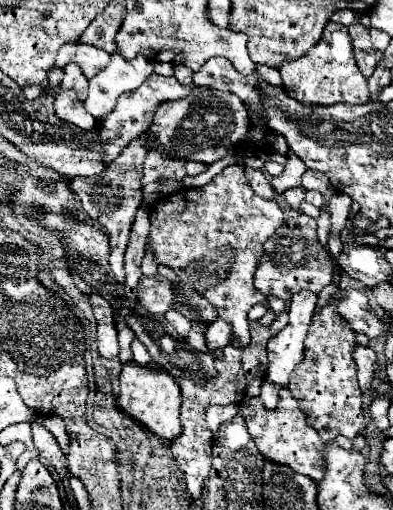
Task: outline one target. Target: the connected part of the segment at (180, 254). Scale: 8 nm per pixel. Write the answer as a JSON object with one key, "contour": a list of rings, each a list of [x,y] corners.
{"contour":[[[228,165],[222,173],[218,173],[212,183],[196,189],[180,189],[178,193],[160,197],[158,203],[150,205],[150,235],[148,241],[156,255],[156,263],[164,263],[176,271],[176,275],[200,295],[204,295],[216,309],[222,319],[232,323],[234,337],[240,347],[246,347],[250,341],[248,331],[248,311],[256,305],[268,305],[266,295],[258,293],[254,287],[254,271],[258,269],[258,259],[262,257],[262,243],[278,231],[284,223],[284,213],[276,201],[268,201],[258,197],[244,177],[242,165]]]}

